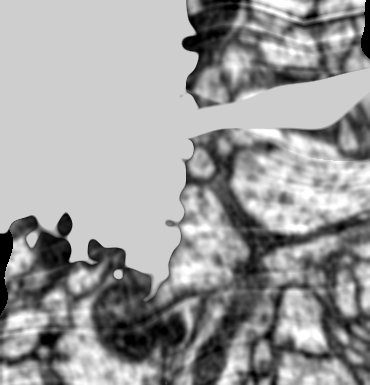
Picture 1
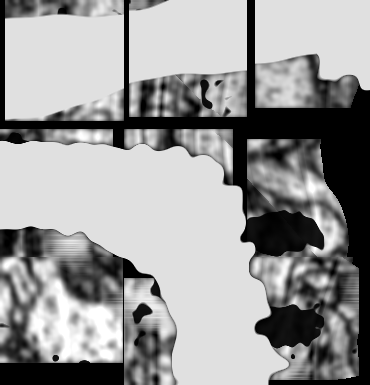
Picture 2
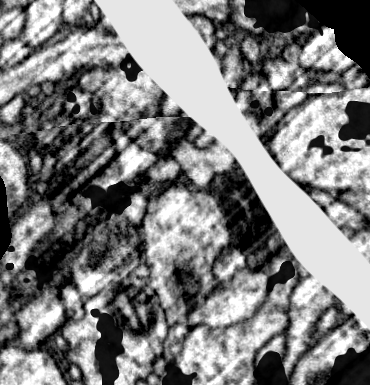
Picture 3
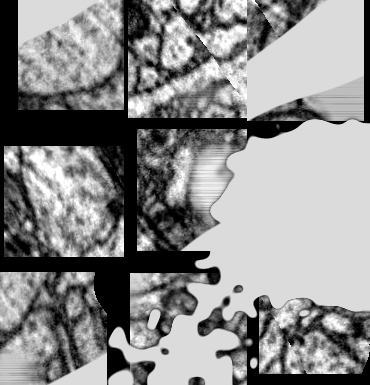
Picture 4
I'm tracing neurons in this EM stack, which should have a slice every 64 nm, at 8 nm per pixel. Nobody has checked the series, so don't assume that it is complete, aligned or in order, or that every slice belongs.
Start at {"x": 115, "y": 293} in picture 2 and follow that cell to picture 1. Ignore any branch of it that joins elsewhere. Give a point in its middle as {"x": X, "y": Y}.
{"x": 117, "y": 354}

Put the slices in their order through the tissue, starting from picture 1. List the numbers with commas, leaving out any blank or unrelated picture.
1, 2, 4, 3

